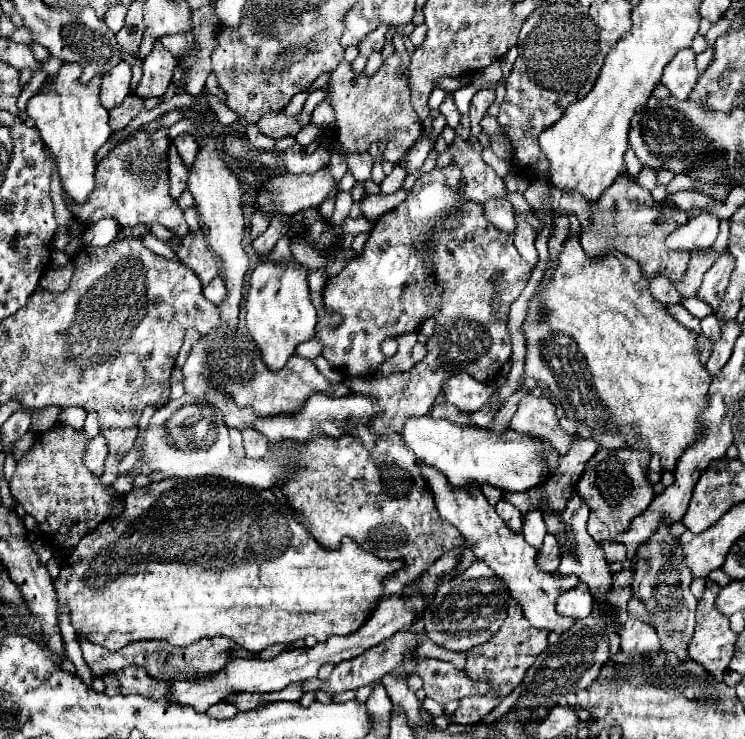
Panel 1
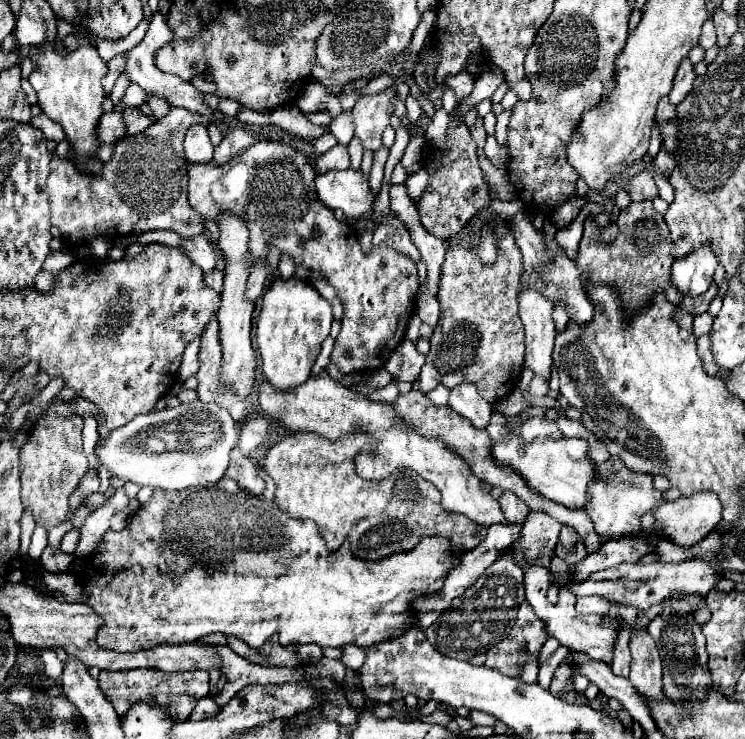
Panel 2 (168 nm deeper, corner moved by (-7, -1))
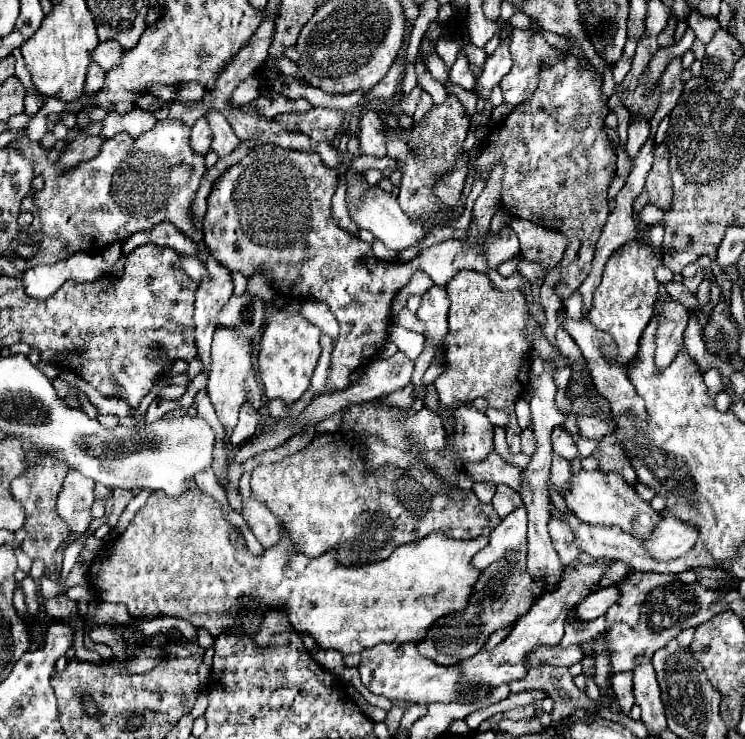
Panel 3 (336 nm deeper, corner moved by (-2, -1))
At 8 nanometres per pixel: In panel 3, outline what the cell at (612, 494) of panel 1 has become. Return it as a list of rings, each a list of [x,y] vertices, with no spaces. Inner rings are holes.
[[[670,510],[660,512],[660,522],[656,524],[650,538],[644,542],[656,560],[670,560],[684,556],[698,538],[698,530],[678,520]]]

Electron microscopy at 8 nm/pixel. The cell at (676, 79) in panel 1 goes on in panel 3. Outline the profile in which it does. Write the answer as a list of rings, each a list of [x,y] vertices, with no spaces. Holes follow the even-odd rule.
[[[672,58],[670,64],[666,66],[662,78],[660,78],[660,106],[658,110],[654,112],[654,116],[650,118],[650,132],[654,134],[656,128],[658,128],[658,122],[668,116],[672,112],[672,108],[676,106],[680,94],[682,94],[682,88],[684,88],[684,82],[680,80],[680,74],[682,74],[682,60],[680,58]]]

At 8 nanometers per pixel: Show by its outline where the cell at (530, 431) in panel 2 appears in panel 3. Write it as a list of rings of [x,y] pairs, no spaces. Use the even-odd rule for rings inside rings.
[[[556,426],[552,432],[552,448],[566,460],[574,460],[578,456],[578,450],[570,432],[566,432],[562,426]]]

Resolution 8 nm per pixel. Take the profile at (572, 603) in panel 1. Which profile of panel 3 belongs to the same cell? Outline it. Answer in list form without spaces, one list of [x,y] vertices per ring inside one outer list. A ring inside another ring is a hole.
[[[608,586],[608,588],[598,588],[596,592],[592,592],[590,596],[586,596],[578,606],[576,606],[576,614],[582,620],[594,620],[598,616],[604,616],[606,610],[618,600],[618,588],[616,586]]]

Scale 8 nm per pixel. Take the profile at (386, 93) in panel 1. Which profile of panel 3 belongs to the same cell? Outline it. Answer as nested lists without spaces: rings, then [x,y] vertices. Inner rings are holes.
[[[372,110],[360,118],[360,154],[368,154],[368,156],[386,154],[384,124],[380,116]]]

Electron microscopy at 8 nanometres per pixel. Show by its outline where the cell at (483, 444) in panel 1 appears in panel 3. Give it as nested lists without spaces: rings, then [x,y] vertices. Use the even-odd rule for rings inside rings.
[[[574,470],[570,476],[568,488],[562,492],[562,498],[572,514],[576,514],[582,522],[602,524],[602,526],[620,526],[624,532],[632,534],[638,540],[646,540],[658,524],[660,514],[652,510],[648,502],[644,502],[634,488],[620,476],[620,474],[606,474],[602,470]]]

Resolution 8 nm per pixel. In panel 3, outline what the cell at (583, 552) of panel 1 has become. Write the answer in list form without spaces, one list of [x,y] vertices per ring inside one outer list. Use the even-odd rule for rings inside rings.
[[[620,672],[612,676],[612,688],[614,694],[618,698],[618,704],[622,706],[622,712],[628,714],[628,710],[634,704],[634,696],[632,696],[632,672]]]

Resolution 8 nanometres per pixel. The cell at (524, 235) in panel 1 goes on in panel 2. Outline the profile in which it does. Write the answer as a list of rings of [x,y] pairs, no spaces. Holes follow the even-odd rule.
[[[523,286],[519,296],[519,314],[525,326],[525,368],[535,374],[549,378],[551,374],[551,352],[555,340],[555,324],[551,318],[553,304],[545,300],[537,290]]]

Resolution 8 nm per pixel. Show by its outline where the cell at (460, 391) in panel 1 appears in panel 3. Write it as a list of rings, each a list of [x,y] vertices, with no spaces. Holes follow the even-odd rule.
[[[464,402],[452,408],[456,416],[456,434],[448,442],[450,456],[454,460],[484,460],[492,450],[494,426],[488,416],[474,408],[472,402]]]

